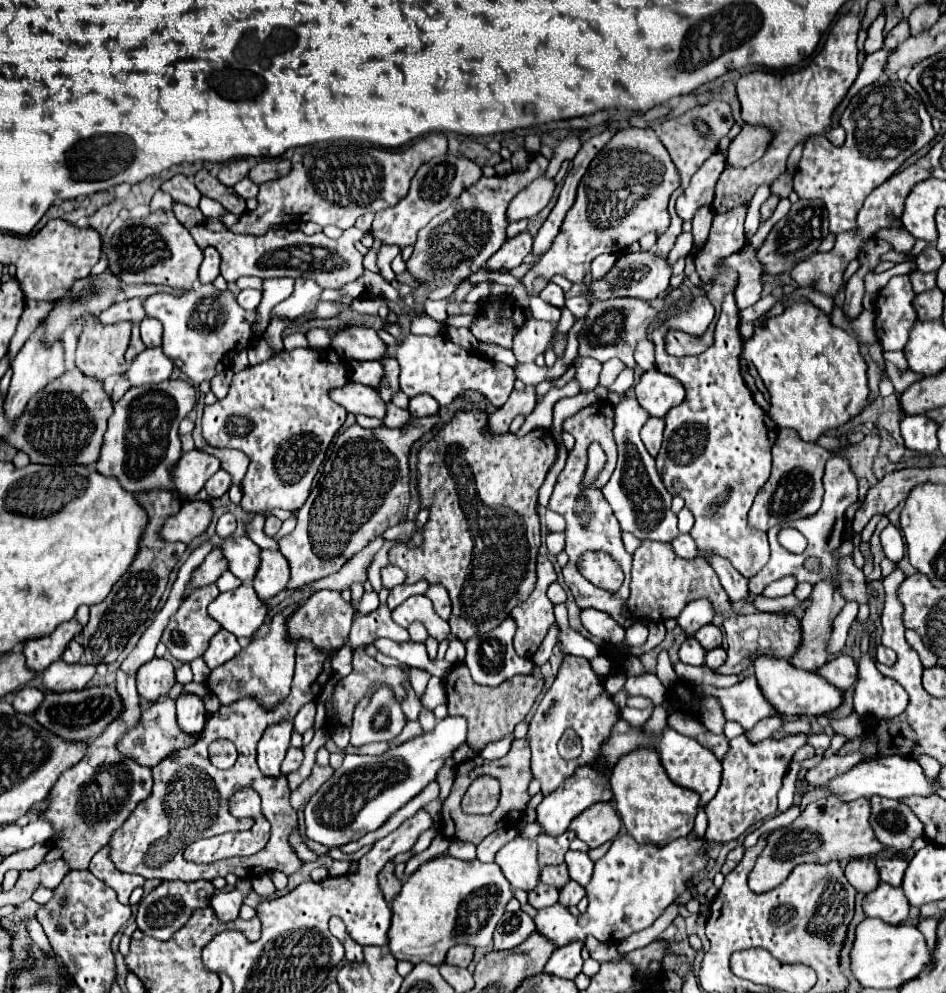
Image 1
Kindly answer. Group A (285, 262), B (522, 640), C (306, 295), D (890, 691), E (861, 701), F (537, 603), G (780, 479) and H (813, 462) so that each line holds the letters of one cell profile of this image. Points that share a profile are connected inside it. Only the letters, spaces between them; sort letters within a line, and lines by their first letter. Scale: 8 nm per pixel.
A
B F
C
D E
G H

